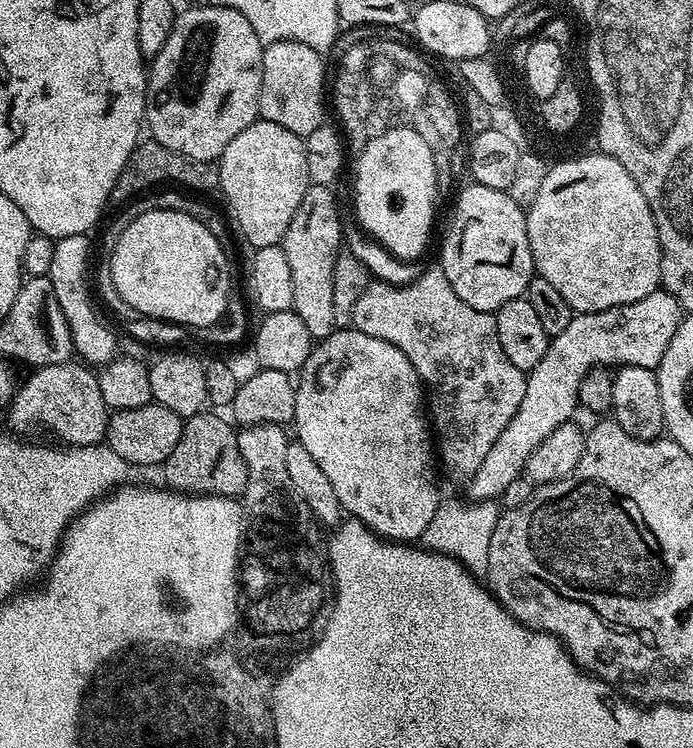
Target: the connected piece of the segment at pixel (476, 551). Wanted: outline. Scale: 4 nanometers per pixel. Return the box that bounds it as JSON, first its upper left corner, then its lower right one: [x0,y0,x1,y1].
[422,499,502,578]

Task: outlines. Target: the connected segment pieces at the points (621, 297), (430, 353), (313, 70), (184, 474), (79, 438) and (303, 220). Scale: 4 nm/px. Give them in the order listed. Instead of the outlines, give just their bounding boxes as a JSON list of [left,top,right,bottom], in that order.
[[526,154,661,313],[351,266,528,482],[259,40,326,138],[162,410,248,497],[6,363,110,448],[283,184,342,341]]

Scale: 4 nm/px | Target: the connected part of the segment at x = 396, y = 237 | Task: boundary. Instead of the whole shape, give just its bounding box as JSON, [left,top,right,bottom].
[355,128,436,261]

